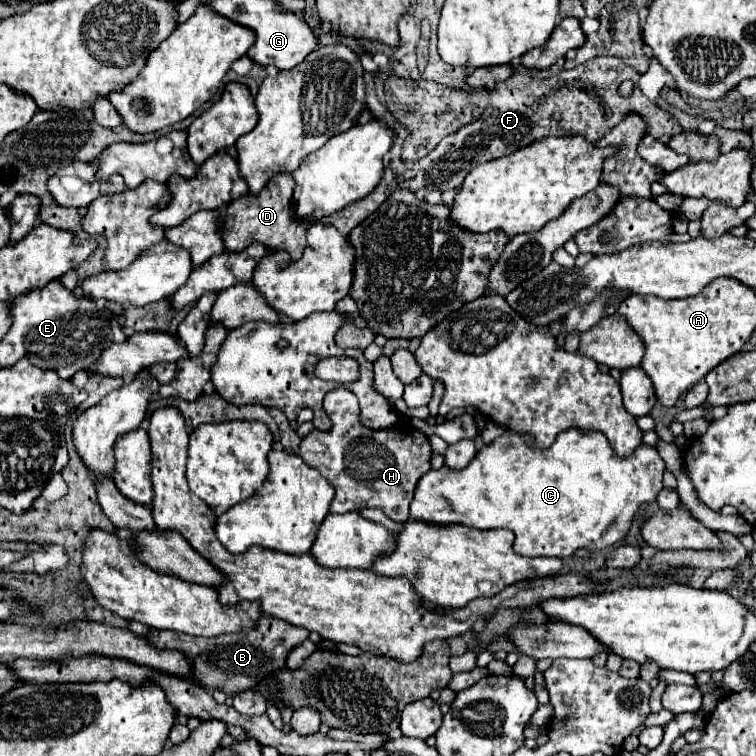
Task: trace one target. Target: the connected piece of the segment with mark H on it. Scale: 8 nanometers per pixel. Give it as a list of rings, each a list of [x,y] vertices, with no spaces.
[[[335,388],[325,396],[323,408],[333,420],[333,430],[321,432],[314,429],[301,442],[301,458],[319,470],[337,490],[331,512],[343,514],[363,508],[379,508],[393,522],[405,522],[409,518],[409,504],[413,500],[415,486],[423,474],[431,470],[431,446],[423,432],[411,422],[397,422],[389,430],[369,430],[359,422],[357,398],[345,390]]]

